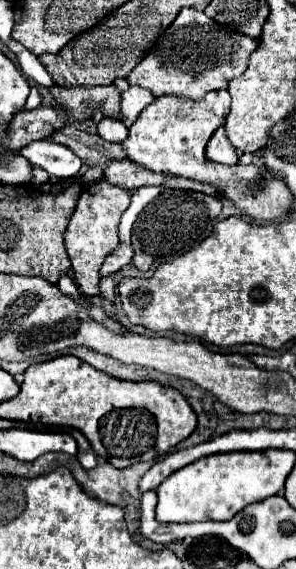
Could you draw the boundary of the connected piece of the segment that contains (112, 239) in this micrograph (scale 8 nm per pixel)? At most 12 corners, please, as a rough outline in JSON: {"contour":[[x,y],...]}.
{"contour":[[83,187],[65,233],[75,281],[99,295],[99,267],[119,243],[129,191]]}

